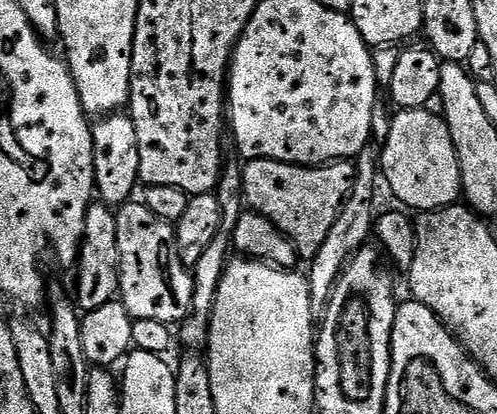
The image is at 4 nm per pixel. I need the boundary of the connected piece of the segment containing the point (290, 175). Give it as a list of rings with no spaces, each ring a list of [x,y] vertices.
[[[248,160],[242,169],[242,194],[253,211],[271,220],[297,246],[299,257],[312,258],[324,246],[328,230],[354,189],[355,175],[355,165],[350,162],[304,168],[275,160]]]

